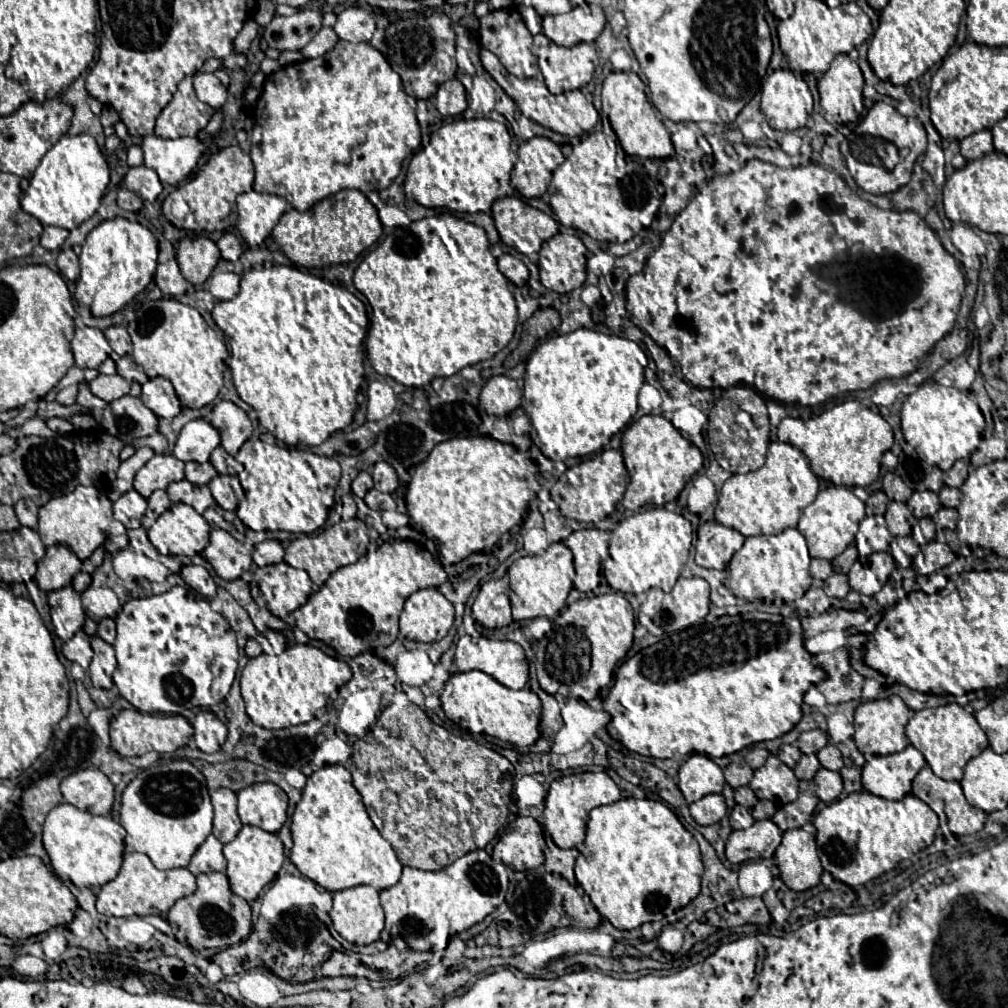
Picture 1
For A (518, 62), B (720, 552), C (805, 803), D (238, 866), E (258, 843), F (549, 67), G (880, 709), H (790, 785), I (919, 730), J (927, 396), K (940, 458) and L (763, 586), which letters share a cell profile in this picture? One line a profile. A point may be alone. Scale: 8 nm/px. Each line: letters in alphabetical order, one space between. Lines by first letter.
A
B
C
D E
F
G
H
I
J K
L

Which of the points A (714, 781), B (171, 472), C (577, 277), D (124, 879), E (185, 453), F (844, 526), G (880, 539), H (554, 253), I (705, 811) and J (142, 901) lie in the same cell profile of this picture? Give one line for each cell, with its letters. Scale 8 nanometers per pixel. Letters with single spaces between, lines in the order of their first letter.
A
B
C H
D J
E
F
G
I

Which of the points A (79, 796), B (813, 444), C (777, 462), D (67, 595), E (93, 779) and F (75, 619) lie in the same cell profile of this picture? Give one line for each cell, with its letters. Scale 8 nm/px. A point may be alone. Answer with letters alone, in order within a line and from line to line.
A E
B
C
D F

